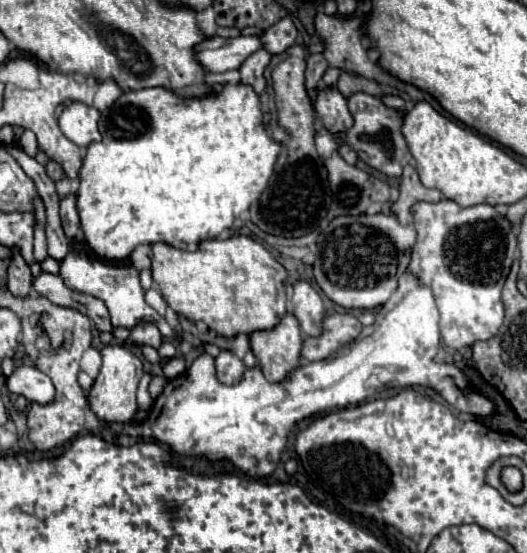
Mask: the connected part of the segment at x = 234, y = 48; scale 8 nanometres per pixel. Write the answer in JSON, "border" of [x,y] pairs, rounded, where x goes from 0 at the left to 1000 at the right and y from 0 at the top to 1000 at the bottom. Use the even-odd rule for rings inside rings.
{"border":[[[400,67],[370,85],[370,99],[381,110],[381,118],[400,132],[427,132],[435,125],[454,125],[461,110],[491,92],[499,85],[495,67],[446,67],[446,71],[423,71],[423,67]]]}

